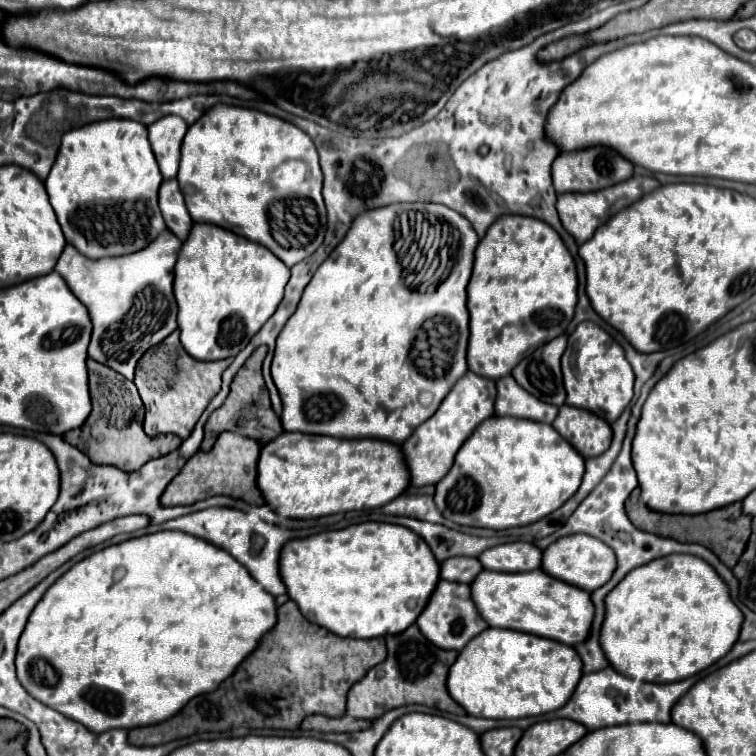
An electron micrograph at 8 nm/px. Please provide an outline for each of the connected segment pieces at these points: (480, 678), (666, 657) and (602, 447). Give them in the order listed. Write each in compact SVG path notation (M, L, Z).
M512 629L482 631L450 667L448 691L474 717L520 719L556 711L568 703L582 677L582 659L574 647Z
M674 553L646 563L644 567L636 567L636 571L630 571L608 593L600 643L604 643L604 653L608 655L610 665L622 675L650 683L670 683L692 677L722 659L738 641L742 621L744 615L730 599L730 591L722 577L704 559Z
M562 405L552 427L584 457L596 457L610 447L612 429L610 425L584 409Z

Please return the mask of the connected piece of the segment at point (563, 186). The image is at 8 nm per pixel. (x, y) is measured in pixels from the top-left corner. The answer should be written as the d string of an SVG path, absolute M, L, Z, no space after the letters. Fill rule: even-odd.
M590 147L582 151L572 151L572 153L560 153L552 163L552 181L554 181L556 193L576 193L576 191L588 193L588 191L600 191L630 179L632 169L634 165L628 163L624 157L620 157L616 151L608 147Z

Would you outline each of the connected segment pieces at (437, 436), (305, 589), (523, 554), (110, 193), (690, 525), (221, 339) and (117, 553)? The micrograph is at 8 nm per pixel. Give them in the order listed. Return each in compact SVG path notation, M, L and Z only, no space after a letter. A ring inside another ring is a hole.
M468 371L462 379L456 381L452 391L440 403L438 411L400 445L406 467L410 471L410 485L414 487L436 485L450 471L454 455L462 447L462 443L484 419L494 415L494 399L496 399L496 385L492 379L484 379Z
M366 521L340 531L288 541L280 557L280 575L288 597L312 623L340 637L384 637L408 629L418 619L440 581L440 563L428 551L428 545L406 527Z
M516 541L492 547L484 551L484 555L480 555L478 559L480 563L484 563L484 569L492 571L506 571L506 573L534 571L540 569L542 565L542 549L526 541Z
M102 119L66 133L62 137L54 167L44 183L58 223L62 225L66 243L74 245L90 259L140 251L166 229L158 207L158 187L162 183L162 175L148 143L148 129L136 121Z
M638 487L626 499L626 515L638 529L644 529L648 533L664 535L664 537L670 537L670 539L676 539L676 541L684 541L684 543L700 543L700 545L708 547L728 567L734 567L734 563L738 561L736 545L740 545L740 539L748 539L750 537L750 521L752 521L752 517L742 511L742 503L740 501L730 503L726 507L720 507L716 511L702 513L702 515L666 515L666 513L650 511L648 505L640 499L640 489Z
M194 223L174 267L174 297L184 349L194 359L226 359L238 355L276 311L288 275L290 269L266 247L220 225Z
M158 531L152 535L142 535L136 539L122 541L118 545L110 545L110 547L78 561L72 569L68 569L44 593L44 597L38 601L38 605L30 613L24 633L18 641L16 671L18 671L20 683L32 697L36 697L44 705L56 709L58 713L66 715L68 719L82 723L84 727L92 729L92 733L104 733L104 731L116 729L116 727L134 729L134 727L158 725L158 723L174 717L192 697L218 689L218 685L224 679L228 679L250 653L254 653L260 639L268 631L272 631L274 625L276 625L274 597L268 591L264 591L262 585L248 573L248 569L242 567L232 555L228 555L220 547L216 547L200 537L194 537L194 535L188 535L182 531Z

